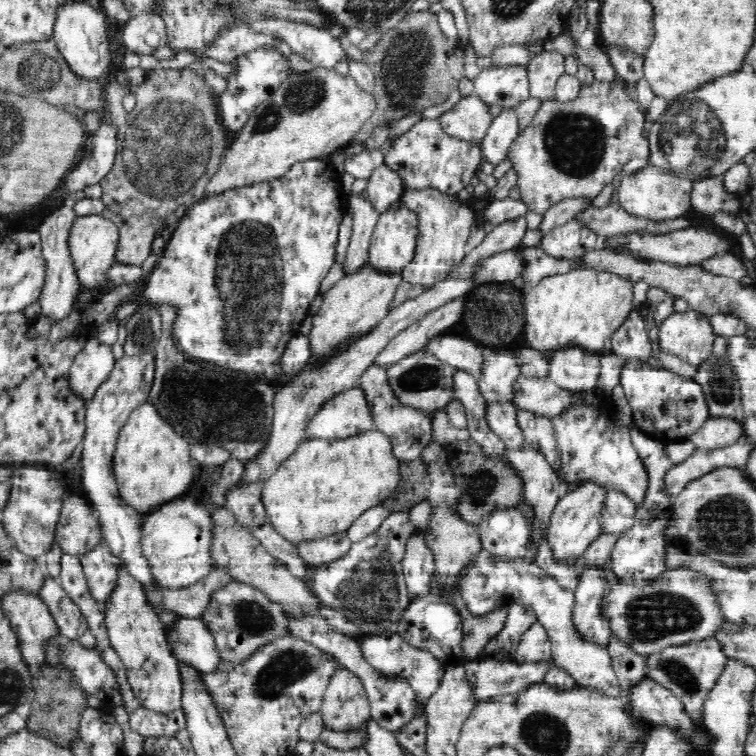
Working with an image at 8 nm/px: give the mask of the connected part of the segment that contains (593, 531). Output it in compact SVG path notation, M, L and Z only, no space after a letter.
M584 481L570 492L562 494L556 508L549 519L547 530L547 543L555 560L572 562L583 558L585 550L598 538L601 532L600 520L605 507L607 487Z

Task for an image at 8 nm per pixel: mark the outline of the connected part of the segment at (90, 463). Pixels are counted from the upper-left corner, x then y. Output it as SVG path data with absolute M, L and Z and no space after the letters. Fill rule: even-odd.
M153 351L131 357L125 354L115 362L108 380L98 388L92 400L86 403L86 430L83 438L84 446L82 446L82 448L84 450L82 450L81 458L82 468L84 468L84 473L81 476L82 486L85 490L83 496L90 501L90 505L95 509L97 520L102 522L101 528L104 529L104 535L106 540L108 540L109 547L113 549L114 553L120 553L120 555L124 557L128 571L132 573L134 577L137 577L137 581L142 584L143 588L160 585L154 582L154 578L151 576L150 566L147 566L147 560L143 558L139 550L139 528L141 527L144 514L132 509L119 495L117 480L114 476L111 460L112 457L114 457L115 442L119 436L119 429L126 425L127 418L130 417L132 410L134 410L136 406L140 406L144 402L149 401L149 393L153 386L154 377L155 360Z

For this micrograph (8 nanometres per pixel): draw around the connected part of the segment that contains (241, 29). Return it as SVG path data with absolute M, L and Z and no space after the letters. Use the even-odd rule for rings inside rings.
M241 23L223 29L217 40L213 41L213 44L205 50L205 56L214 58L218 62L230 62L240 54L252 52L261 47L278 49L285 58L293 53L286 43L272 36L256 33L250 26Z

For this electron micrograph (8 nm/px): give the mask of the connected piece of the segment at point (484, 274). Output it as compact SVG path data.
M519 249L504 250L478 262L474 284L512 282L522 272L522 253Z

